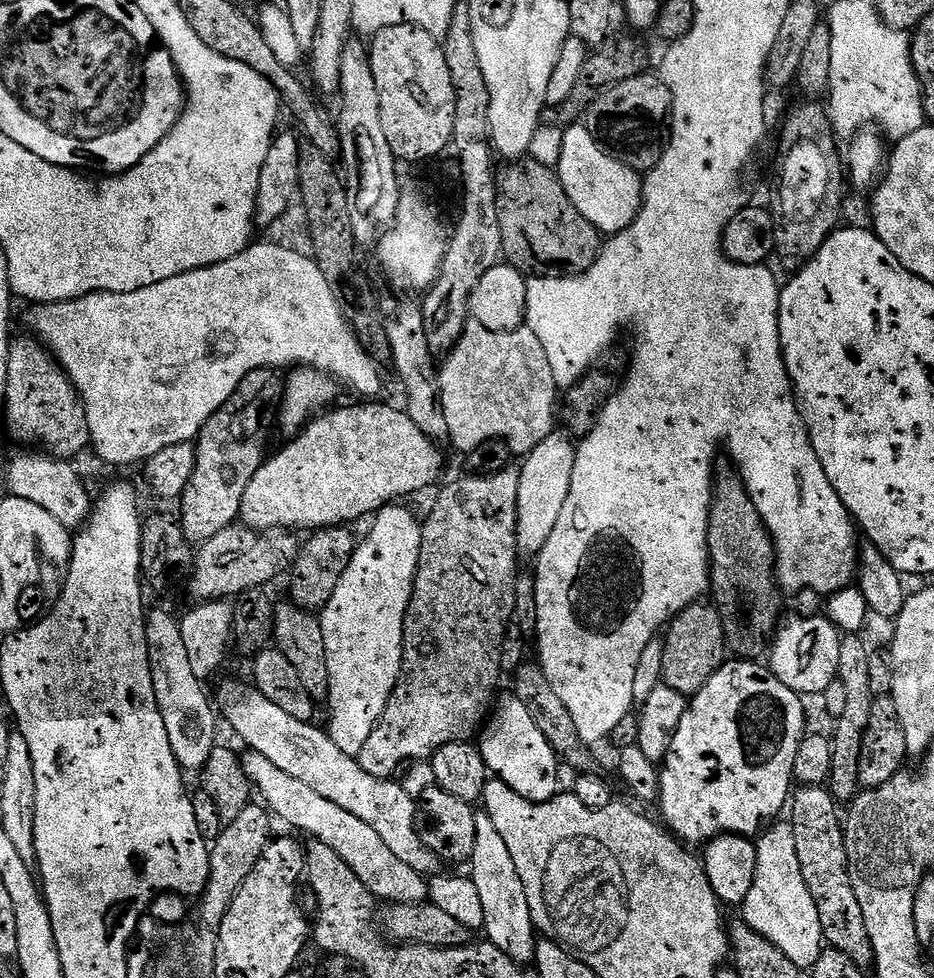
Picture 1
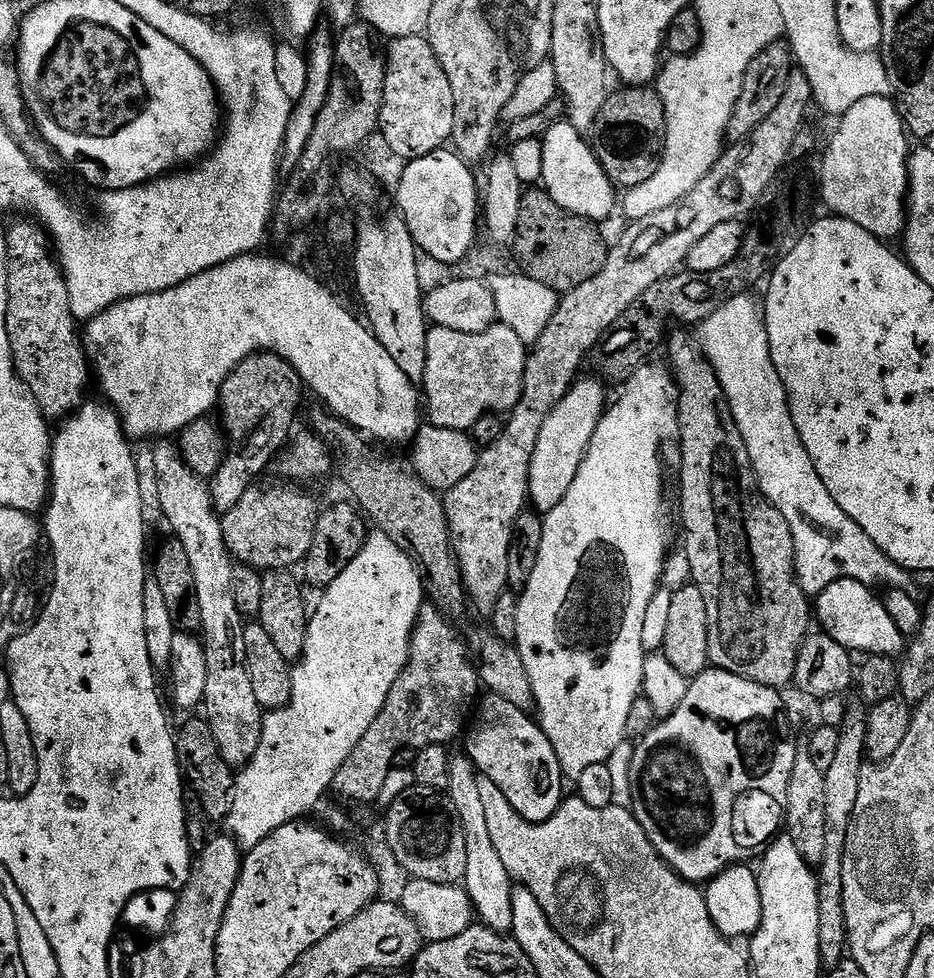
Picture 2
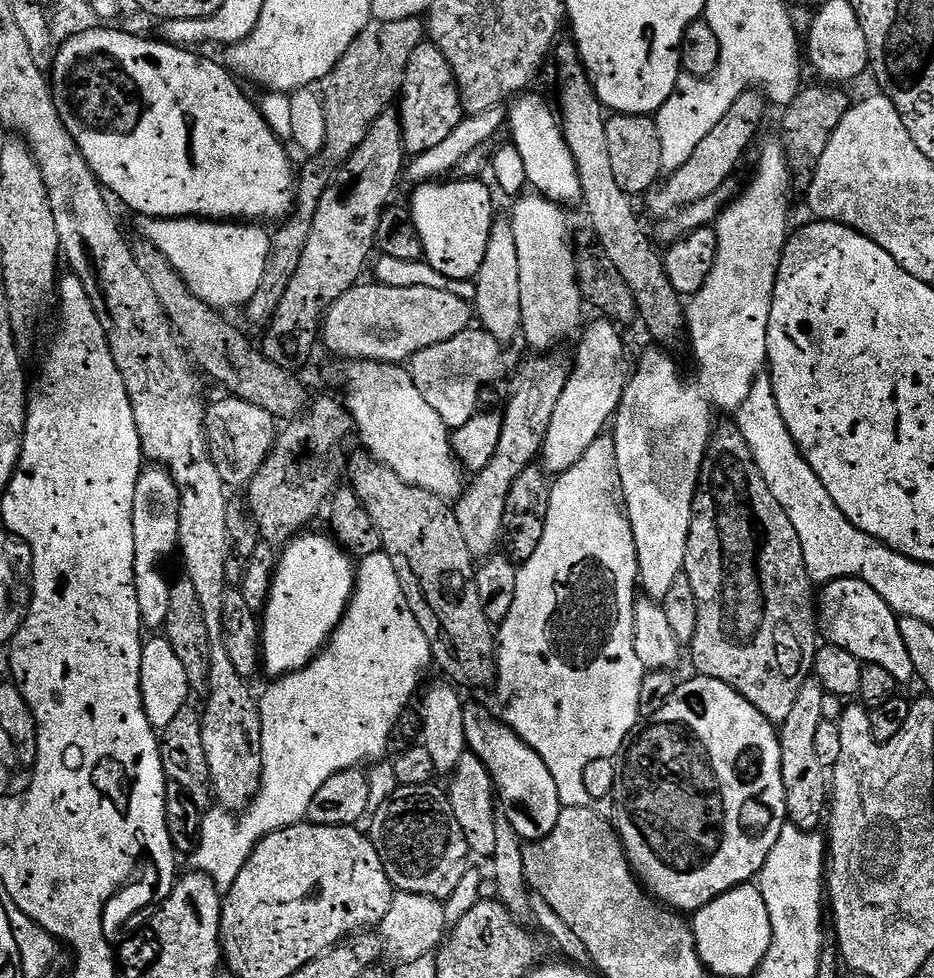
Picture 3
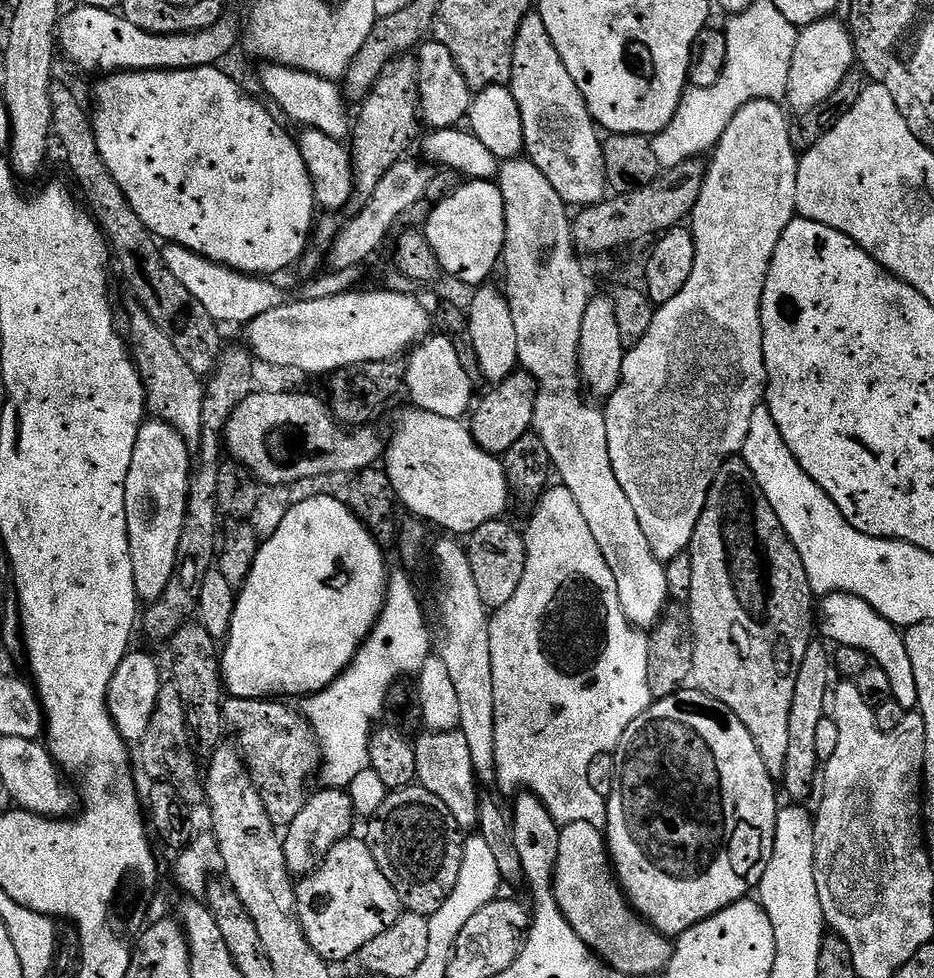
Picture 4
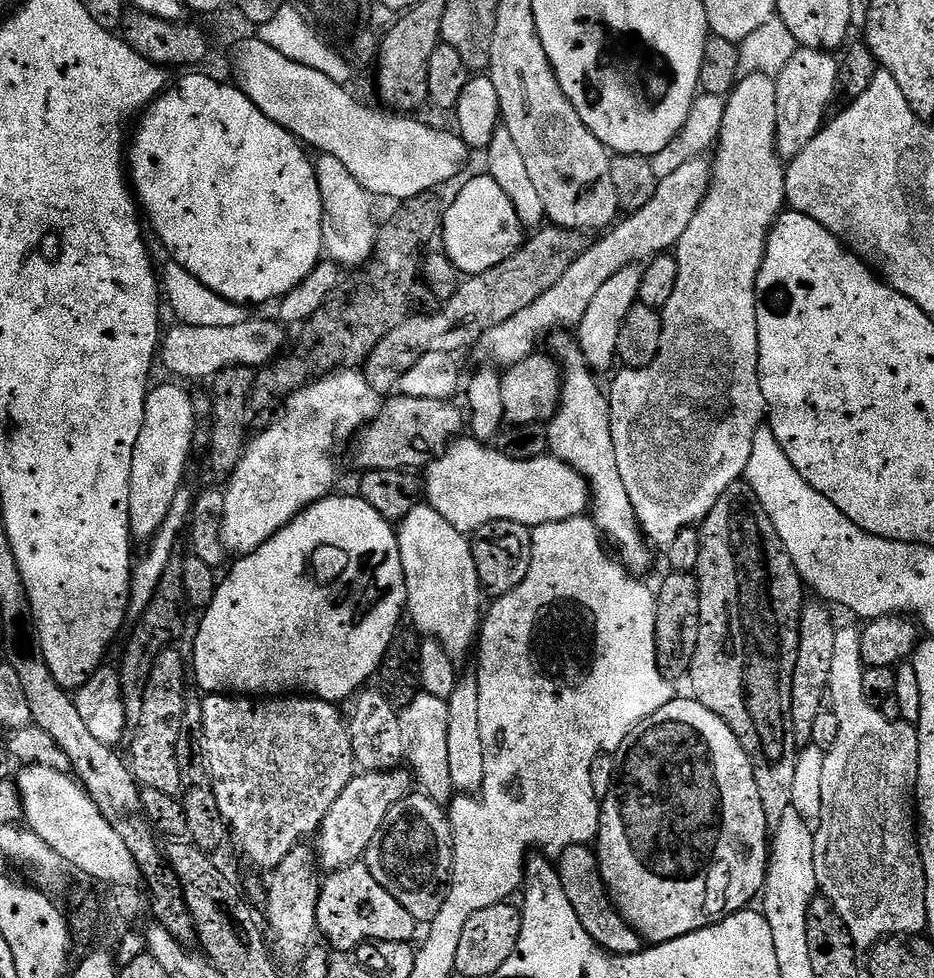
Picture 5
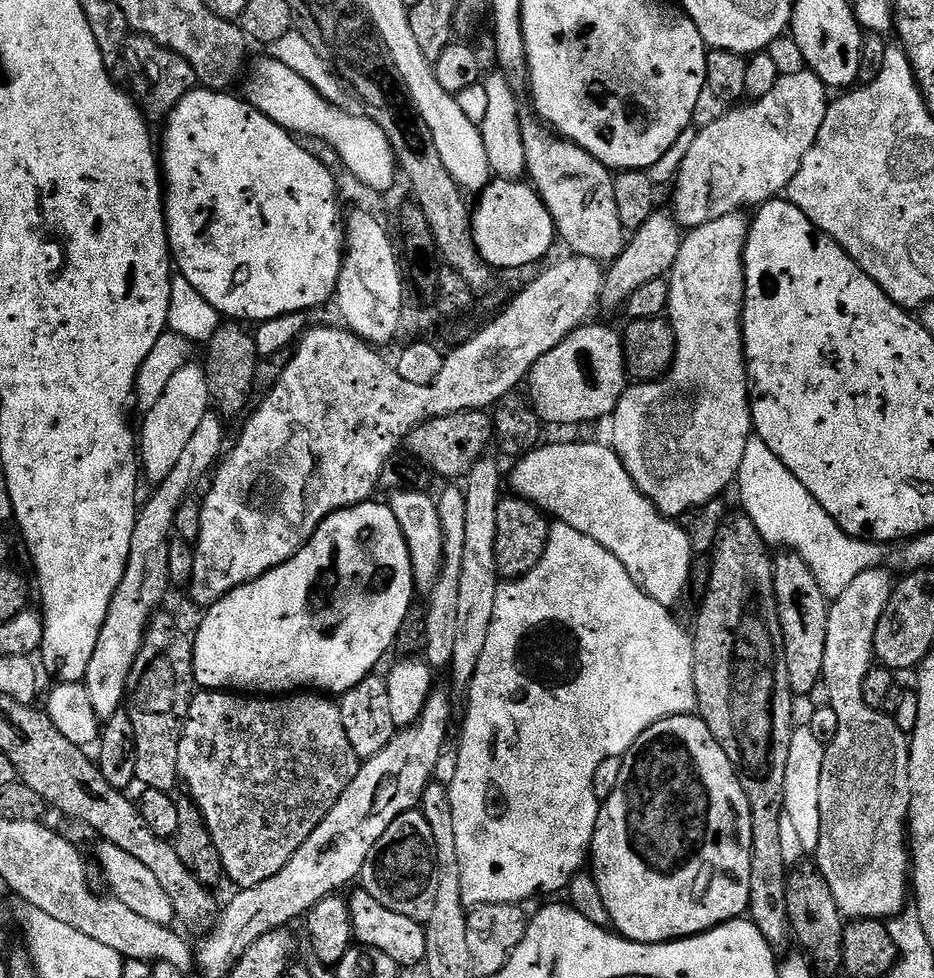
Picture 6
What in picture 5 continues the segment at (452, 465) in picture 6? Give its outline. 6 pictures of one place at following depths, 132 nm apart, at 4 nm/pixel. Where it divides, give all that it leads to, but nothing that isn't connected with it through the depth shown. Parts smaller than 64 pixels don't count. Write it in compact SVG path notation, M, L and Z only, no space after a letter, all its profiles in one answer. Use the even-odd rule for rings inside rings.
M396 394L391 398L385 399L383 401L380 412L372 419L372 423L366 425L365 428L360 429L358 435L355 437L354 445L356 444L356 449L353 450L352 456L354 459L356 459L357 466L360 467L360 470L363 470L364 472L373 472L374 470L417 470L416 468L420 468L419 470L427 469L428 465L431 464L437 456L442 455L444 453L444 449L447 448L453 440L457 439L461 433L463 433L460 432L463 430L463 428L465 431L465 413L463 416L463 414L460 413L454 405L455 403L453 403L452 400L435 400L434 398L410 398L409 396L405 396L403 394Z

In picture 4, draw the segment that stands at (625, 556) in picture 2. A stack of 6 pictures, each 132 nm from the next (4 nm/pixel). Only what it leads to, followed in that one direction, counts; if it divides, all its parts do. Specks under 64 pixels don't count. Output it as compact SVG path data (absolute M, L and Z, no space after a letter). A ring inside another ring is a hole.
M552 486L536 504L532 521L528 530L523 533L525 542L525 573L522 582L514 593L514 598L506 606L494 612L488 629L490 630L490 666L494 666L494 758L496 759L496 782L499 791L519 793L521 790L533 792L540 799L545 810L563 826L570 822L590 822L600 826L606 820L606 800L593 791L587 777L590 762L598 754L615 753L620 744L622 734L626 734L626 726L634 722L653 704L654 699L647 682L647 654L649 637L641 629L636 628L622 610L622 602L618 602L618 582L614 582L614 574L610 574L610 566L606 566L606 558L594 542L594 534L590 534L590 526L586 526L586 518L582 518L582 510L578 510L578 502L574 502L574 494L563 486Z

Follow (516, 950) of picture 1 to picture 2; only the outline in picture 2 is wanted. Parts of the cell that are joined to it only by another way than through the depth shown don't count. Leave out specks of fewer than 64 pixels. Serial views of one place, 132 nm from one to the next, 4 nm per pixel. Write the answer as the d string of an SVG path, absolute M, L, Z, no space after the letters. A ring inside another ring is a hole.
M466 754L453 755L450 762L450 782L446 789L448 800L454 806L458 818L462 822L462 830L466 834L466 874L462 887L467 892L475 915L484 927L502 932L511 933L513 921L513 907L511 892L514 885L512 875L506 870L494 842L490 839L490 829L486 823L482 797L478 791L478 773L476 765Z

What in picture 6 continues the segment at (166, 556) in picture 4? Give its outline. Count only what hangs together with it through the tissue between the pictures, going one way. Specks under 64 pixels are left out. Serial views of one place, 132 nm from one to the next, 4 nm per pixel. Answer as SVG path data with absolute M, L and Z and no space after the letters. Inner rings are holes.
M190 362L170 382L166 382L166 390L162 390L162 398L154 402L154 406L143 413L144 425L138 428L138 459L145 477L152 479L153 485L160 484L174 470L182 450L190 442L194 429L202 422L202 418L210 410L208 395L208 379L199 363Z

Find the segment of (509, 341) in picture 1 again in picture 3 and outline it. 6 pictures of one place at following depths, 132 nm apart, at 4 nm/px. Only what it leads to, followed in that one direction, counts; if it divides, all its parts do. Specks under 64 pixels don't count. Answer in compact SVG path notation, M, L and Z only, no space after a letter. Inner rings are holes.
M473 326L467 332L458 334L446 342L438 342L412 357L410 371L414 386L418 386L422 398L430 402L430 407L438 413L438 418L442 418L448 429L455 430L466 426L466 422L470 422L470 418L477 415L478 392L482 387L491 385L500 372L500 348L502 348L501 341L494 339L489 332Z

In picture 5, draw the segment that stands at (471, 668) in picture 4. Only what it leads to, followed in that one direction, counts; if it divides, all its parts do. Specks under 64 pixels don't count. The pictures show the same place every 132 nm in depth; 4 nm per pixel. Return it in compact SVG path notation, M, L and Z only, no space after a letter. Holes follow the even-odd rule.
M427 502L417 504L404 520L399 521L396 537L402 554L402 570L406 574L406 616L409 621L412 619L411 627L421 637L440 643L452 660L463 662L468 651L471 648L473 651L482 627L482 591L471 539L465 533L454 530L454 526L450 526L450 522L446 522L446 518L442 518L442 514L438 514L438 510L431 508Z

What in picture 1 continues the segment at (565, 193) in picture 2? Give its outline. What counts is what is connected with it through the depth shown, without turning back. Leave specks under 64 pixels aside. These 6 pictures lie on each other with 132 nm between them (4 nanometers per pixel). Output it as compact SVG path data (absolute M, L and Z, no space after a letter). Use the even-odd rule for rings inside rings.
M583 123L576 124L573 128L565 127L563 134L564 141L558 175L570 202L574 202L578 214L582 214L582 218L589 220L602 234L615 234L629 228L634 218L640 213L640 204L644 200L644 180L641 173L636 172L633 168L627 168L611 152L601 148Z

